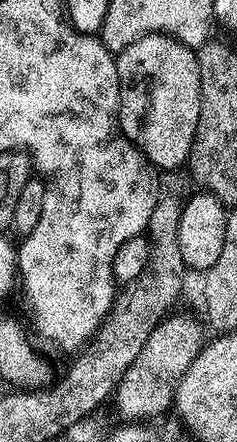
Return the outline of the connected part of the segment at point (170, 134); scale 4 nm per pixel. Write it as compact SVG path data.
M153 32L150 36L141 36L135 42L131 42L131 46L116 53L115 59L121 87L120 135L126 136L141 151L142 157L153 165L154 169L180 169L189 159L193 139L199 126L201 75L197 52L185 44L180 44L175 38L165 36L161 32Z

